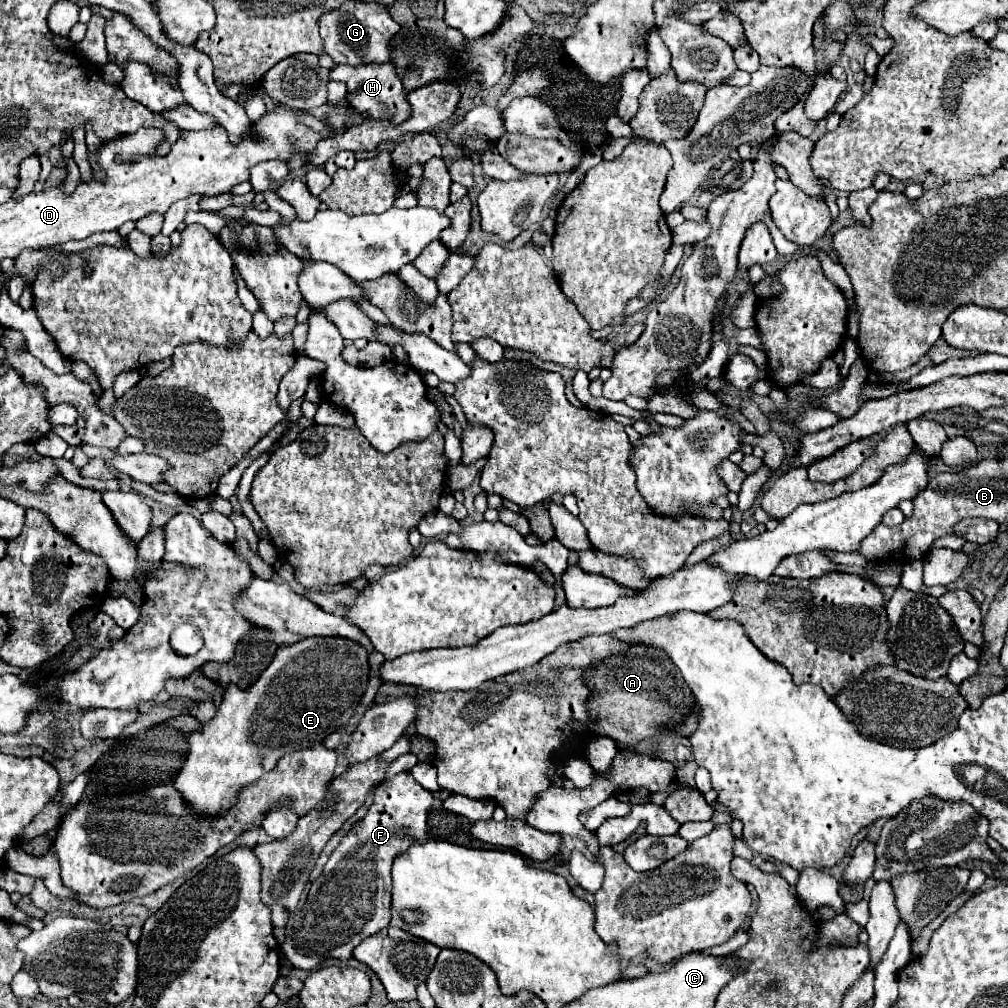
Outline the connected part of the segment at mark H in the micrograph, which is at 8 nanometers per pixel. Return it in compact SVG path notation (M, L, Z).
M391 63L361 65L361 67L337 65L331 71L331 79L343 81L347 85L347 99L351 101L351 107L357 109L361 115L401 125L411 113L411 107L407 105L407 93L403 93L403 83L399 81L399 77L395 77L395 67Z

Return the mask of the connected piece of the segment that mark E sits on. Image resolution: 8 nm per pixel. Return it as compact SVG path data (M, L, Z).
M311 637L289 647L279 647L271 665L251 685L251 689L237 689L229 685L225 697L217 709L217 715L203 725L201 733L195 731L189 737L191 751L175 779L175 789L183 795L183 801L195 815L223 815L235 805L237 795L243 787L255 783L263 773L277 765L277 761L295 751L313 747L325 741L331 733L345 727L361 701L369 679L367 651L355 641L341 637Z

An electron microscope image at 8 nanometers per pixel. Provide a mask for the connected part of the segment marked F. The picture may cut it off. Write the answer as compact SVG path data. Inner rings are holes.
M403 771L389 777L379 787L375 787L373 803L367 815L353 825L353 829L341 839L337 849L331 853L323 867L323 873L311 883L303 911L297 911L293 921L293 933L287 935L283 951L295 969L311 971L325 959L351 959L353 949L365 939L391 921L391 865L399 853L405 853L415 841L427 841L427 811L433 805L433 793L423 789L411 773Z

